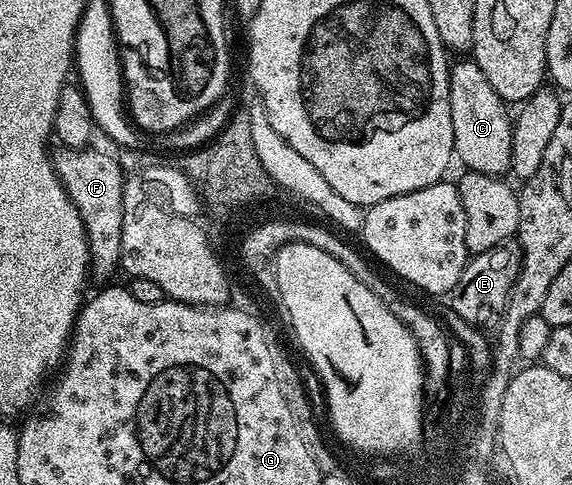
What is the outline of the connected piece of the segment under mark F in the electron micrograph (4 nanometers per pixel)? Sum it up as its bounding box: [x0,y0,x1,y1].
[52,147,126,281]

